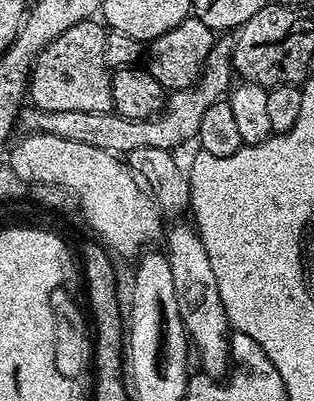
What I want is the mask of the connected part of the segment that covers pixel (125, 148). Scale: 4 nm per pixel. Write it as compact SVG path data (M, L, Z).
M218 36L207 55L205 68L196 85L192 85L190 89L172 90L168 94L164 109L152 117L121 117L116 111L107 113L103 111L51 111L48 113L36 107L25 107L19 114L20 128L25 128L24 132L29 135L37 133L57 135L59 139L71 139L71 143L87 143L87 147L99 147L99 151L118 155L128 155L131 151L139 151L139 147L159 147L160 149L177 151L180 145L185 145L188 141L192 142L196 138L199 123L203 120L203 114L207 112L207 107L211 107L211 103L222 100L230 92L235 81L233 42L232 36Z

